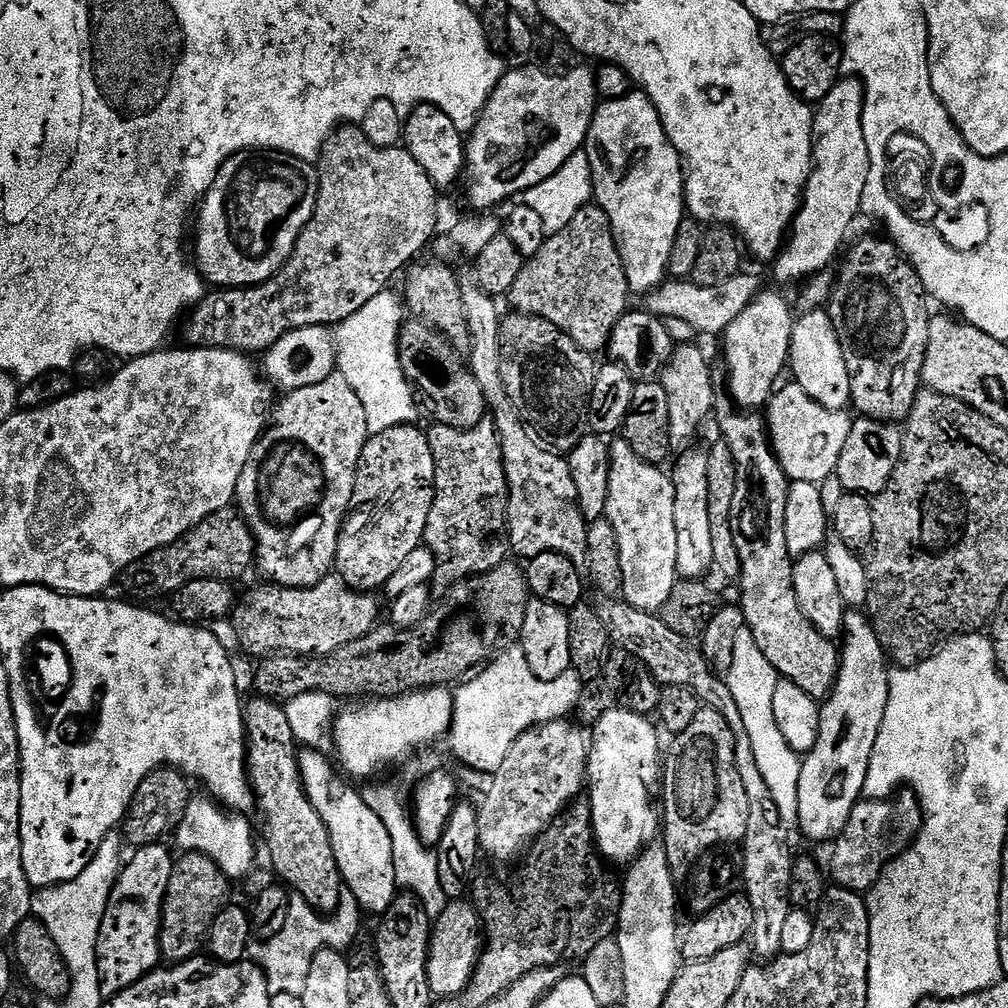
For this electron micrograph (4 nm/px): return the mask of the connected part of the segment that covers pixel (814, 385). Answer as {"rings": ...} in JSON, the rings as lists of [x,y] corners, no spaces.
{"rings":[[[811,309],[795,321],[789,352],[789,371],[811,398],[832,411],[845,411],[852,401],[852,380],[848,354],[845,354],[833,320],[823,309]]]}

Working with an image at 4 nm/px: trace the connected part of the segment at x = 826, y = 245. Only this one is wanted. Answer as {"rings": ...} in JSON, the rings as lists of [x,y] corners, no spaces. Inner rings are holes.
{"rings":[[[840,78],[827,97],[819,102],[814,116],[814,163],[811,178],[804,188],[804,199],[796,219],[792,222],[786,247],[774,261],[776,276],[780,280],[807,281],[825,271],[828,263],[840,252],[848,231],[852,228],[856,216],[861,215],[860,203],[866,187],[867,174],[871,166],[871,156],[867,150],[867,140],[863,137],[863,114],[865,107],[865,89],[856,78]]]}

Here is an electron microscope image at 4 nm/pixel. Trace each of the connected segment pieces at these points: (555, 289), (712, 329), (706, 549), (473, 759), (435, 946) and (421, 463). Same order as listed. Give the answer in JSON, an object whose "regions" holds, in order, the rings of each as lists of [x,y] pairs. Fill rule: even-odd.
{"regions":[[[[585,206],[577,210],[564,229],[547,237],[536,254],[525,259],[510,301],[521,313],[547,318],[583,351],[595,354],[607,349],[614,326],[629,311],[628,296],[630,287],[612,223],[603,208]]],[[[742,270],[734,278],[709,288],[703,288],[684,278],[676,278],[671,282],[665,282],[659,288],[653,288],[647,293],[647,311],[661,318],[673,316],[674,319],[681,320],[682,323],[689,324],[690,327],[697,328],[708,336],[714,335],[715,332],[717,334],[727,332],[734,318],[738,318],[738,314],[742,314],[742,310],[746,310],[746,306],[750,306],[750,302],[762,291],[759,278],[751,276],[748,270]]],[[[691,450],[683,453],[676,464],[676,469],[671,469],[670,475],[672,485],[676,487],[676,497],[674,498],[674,520],[678,530],[678,562],[676,563],[677,573],[684,580],[699,581],[704,578],[709,570],[713,567],[714,545],[711,542],[710,534],[710,480],[708,476],[708,455],[707,451],[698,452]]],[[[520,646],[499,653],[484,669],[461,683],[453,693],[452,730],[448,736],[457,758],[477,772],[496,773],[514,742],[529,729],[565,719],[582,696],[581,671],[566,670],[547,681],[537,678]]],[[[468,898],[449,899],[437,915],[428,943],[428,989],[436,998],[451,998],[468,989],[482,951],[482,916]]],[[[411,423],[398,425],[376,435],[369,435],[360,455],[361,465],[367,466],[369,480],[357,487],[355,507],[345,519],[334,545],[335,567],[352,588],[383,589],[398,566],[409,554],[421,547],[427,516],[432,508],[429,483],[434,477],[434,454],[427,431],[419,432]],[[356,512],[356,513],[355,513]]]]}

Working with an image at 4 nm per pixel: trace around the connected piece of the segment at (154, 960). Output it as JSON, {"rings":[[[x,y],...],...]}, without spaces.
{"rings":[[[163,843],[148,844],[145,848],[135,849],[132,861],[121,867],[112,888],[112,897],[104,911],[104,921],[100,923],[100,941],[96,943],[96,965],[100,975],[101,997],[111,998],[134,986],[144,976],[149,975],[161,963],[160,921],[164,919],[164,899],[168,893],[168,883],[172,877],[174,856],[164,849]]]}

